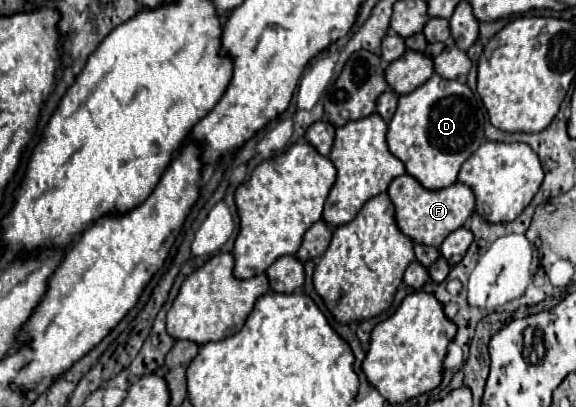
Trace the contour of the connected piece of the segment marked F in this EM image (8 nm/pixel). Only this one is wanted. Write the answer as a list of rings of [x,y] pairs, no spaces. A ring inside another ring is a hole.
[[[400,175],[388,187],[388,197],[394,205],[394,219],[398,229],[414,243],[440,247],[448,233],[460,229],[464,221],[474,213],[474,193],[462,183],[454,183],[446,189],[428,191],[414,177]]]

